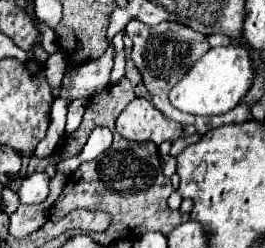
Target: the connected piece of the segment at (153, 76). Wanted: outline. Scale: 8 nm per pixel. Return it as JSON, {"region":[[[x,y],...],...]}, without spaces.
{"region":[[[131,20],[127,24],[127,36],[133,40],[133,62],[135,66],[139,68],[141,76],[143,76],[143,84],[147,88],[147,92],[151,94],[151,102],[157,110],[161,110],[169,120],[175,120],[175,122],[181,122],[181,124],[193,124],[197,128],[199,134],[205,134],[209,130],[215,130],[219,126],[225,126],[225,124],[231,124],[231,122],[245,122],[249,120],[249,106],[245,104],[239,104],[235,110],[227,112],[227,114],[221,114],[217,118],[195,118],[195,116],[187,116],[183,112],[179,112],[177,108],[171,108],[171,102],[167,100],[167,92],[169,88],[175,86],[177,80],[183,78],[183,72],[187,72],[187,68],[191,68],[191,64],[195,64],[195,60],[199,60],[199,56],[203,56],[203,52],[209,50],[209,44],[207,44],[207,38],[183,24],[177,24],[177,22],[163,22],[155,28],[149,28],[147,24],[143,22],[135,22]]]}

